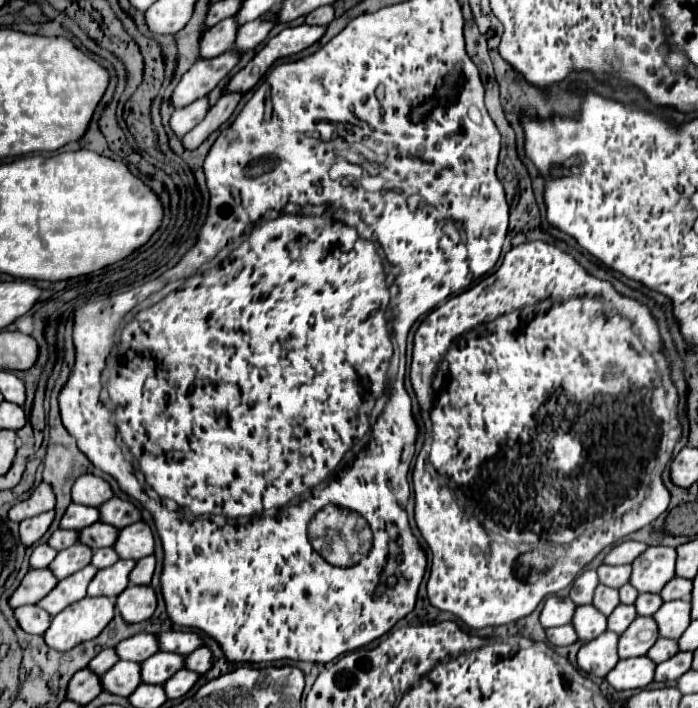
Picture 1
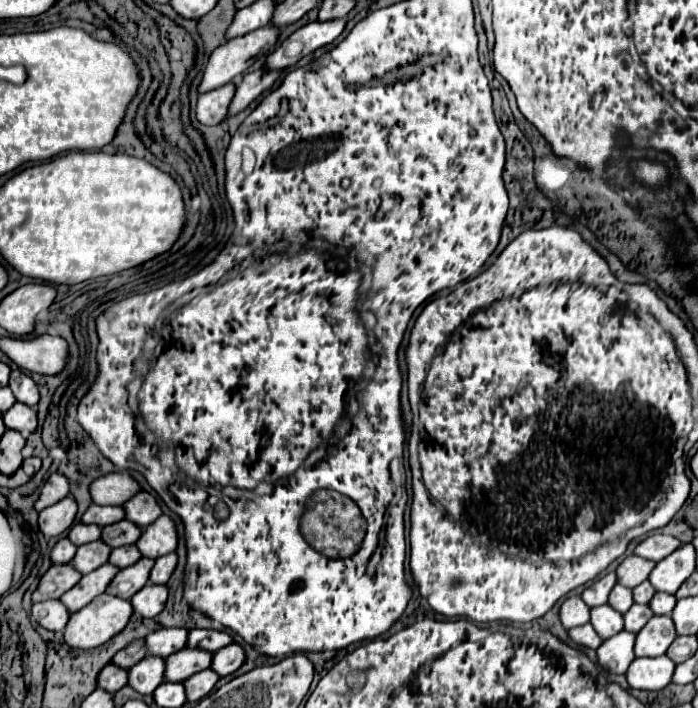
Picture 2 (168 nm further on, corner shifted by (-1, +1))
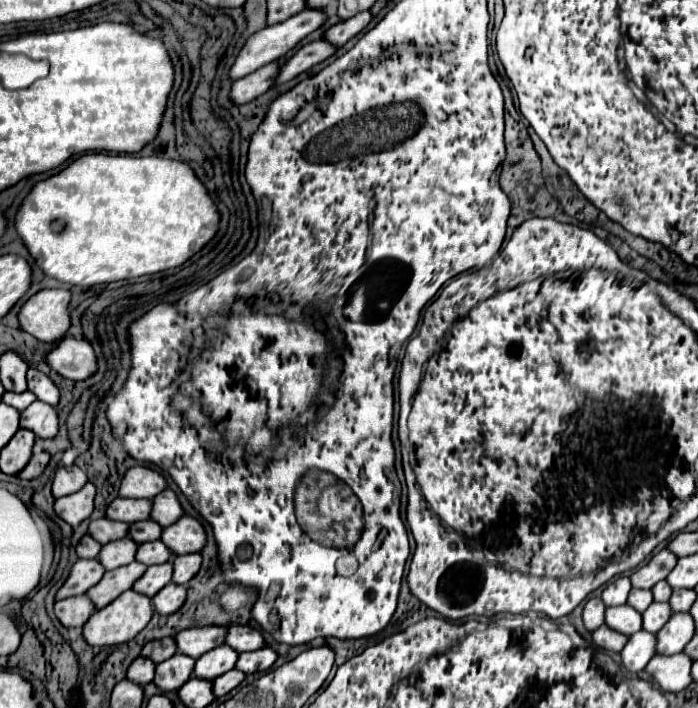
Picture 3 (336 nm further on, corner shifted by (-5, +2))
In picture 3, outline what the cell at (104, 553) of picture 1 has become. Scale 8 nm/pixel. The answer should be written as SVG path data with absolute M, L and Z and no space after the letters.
M161 540L141 544L141 546L139 546L139 552L137 552L137 560L143 562L143 564L149 564L149 566L151 566L151 564L163 564L163 562L167 562L171 556L173 556L173 552L171 552Z

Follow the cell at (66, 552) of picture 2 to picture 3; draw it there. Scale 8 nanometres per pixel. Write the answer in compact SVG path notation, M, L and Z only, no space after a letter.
M83 536L83 540L77 546L79 558L97 558L99 552L101 552L101 544L91 536Z

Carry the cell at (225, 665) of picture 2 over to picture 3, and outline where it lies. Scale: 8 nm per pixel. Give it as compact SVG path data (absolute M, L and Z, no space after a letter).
M261 648L255 652L245 652L239 654L239 664L237 668L243 670L245 674L255 674L255 672L267 672L277 660L277 652L273 648Z

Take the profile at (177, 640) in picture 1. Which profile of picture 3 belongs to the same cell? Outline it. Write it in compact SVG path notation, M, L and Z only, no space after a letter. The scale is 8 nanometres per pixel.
M229 626L227 644L237 652L253 652L267 646L263 634L251 626Z

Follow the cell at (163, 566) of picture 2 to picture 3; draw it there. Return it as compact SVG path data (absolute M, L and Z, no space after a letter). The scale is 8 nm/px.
M185 554L185 556L175 556L175 584L187 584L199 570L201 570L201 554Z

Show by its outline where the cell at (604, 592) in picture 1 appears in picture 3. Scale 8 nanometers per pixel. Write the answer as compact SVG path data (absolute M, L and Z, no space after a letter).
M637 588L631 590L629 600L627 600L627 604L631 604L639 612L645 612L651 602L653 602L653 592L651 590L637 590Z

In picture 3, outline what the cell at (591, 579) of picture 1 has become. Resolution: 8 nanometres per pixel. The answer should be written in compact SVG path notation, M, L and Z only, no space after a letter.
M621 576L621 578L617 578L615 582L611 582L611 584L609 584L609 586L603 590L601 598L605 600L605 604L607 604L607 606L625 604L631 588L633 588L633 586L631 586L631 580L629 580L629 576Z

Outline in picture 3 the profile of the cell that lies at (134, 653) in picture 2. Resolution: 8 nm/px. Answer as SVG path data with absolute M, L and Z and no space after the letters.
M163 638L163 640L153 640L149 644L145 644L141 656L155 660L155 664L171 658L177 652L177 642L173 638Z

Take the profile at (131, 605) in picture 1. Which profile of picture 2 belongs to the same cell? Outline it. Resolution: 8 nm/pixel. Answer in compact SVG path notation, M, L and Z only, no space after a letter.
M147 583L139 593L131 597L133 611L139 613L141 617L159 615L165 607L165 601L167 601L167 587L155 583Z

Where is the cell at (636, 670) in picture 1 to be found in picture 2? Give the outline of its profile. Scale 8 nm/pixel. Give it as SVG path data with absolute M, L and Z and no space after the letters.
M637 657L629 669L627 669L627 683L631 689L643 689L643 691L659 691L663 689L673 675L675 663L661 657Z

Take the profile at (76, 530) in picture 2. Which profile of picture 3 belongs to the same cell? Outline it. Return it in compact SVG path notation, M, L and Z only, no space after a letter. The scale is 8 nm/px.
M107 518L93 520L89 526L89 534L95 536L95 540L99 540L101 544L119 540L119 538L127 536L127 532L129 532L127 522L115 522L115 520L107 520Z

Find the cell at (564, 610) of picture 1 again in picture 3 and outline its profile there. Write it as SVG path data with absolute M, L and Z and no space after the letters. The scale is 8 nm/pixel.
M591 598L587 604L585 604L585 610L583 610L583 622L587 626L587 630L595 630L599 626L605 624L605 604L601 598Z

